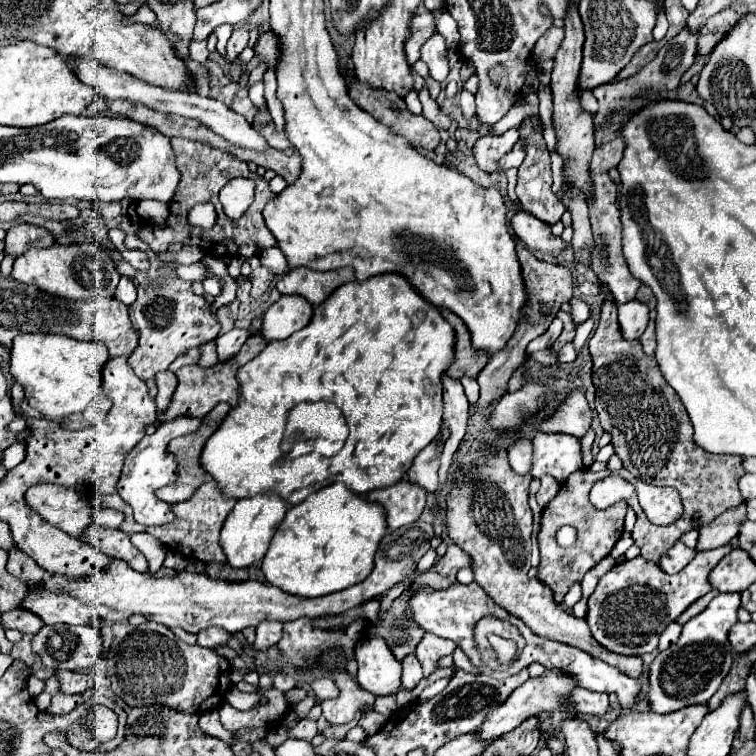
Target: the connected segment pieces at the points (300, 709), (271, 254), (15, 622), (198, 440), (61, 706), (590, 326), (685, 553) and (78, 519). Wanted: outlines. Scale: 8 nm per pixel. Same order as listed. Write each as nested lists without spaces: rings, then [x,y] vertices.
[[[306,696],[302,701],[300,701],[295,707],[294,710],[298,714],[299,720],[306,719],[308,713],[312,707],[316,704],[315,698],[312,696]]]
[[[268,249],[268,251],[264,251],[262,257],[260,257],[260,263],[262,263],[264,267],[272,269],[276,275],[286,273],[286,269],[288,269],[286,257],[284,257],[284,253],[282,253],[280,249]]]
[[[22,607],[4,613],[2,615],[2,625],[6,629],[20,629],[28,635],[34,635],[44,627],[44,623],[42,623],[42,619],[38,619],[38,615],[34,615],[32,611],[26,611]]]
[[[218,403],[204,417],[198,431],[170,441],[168,449],[178,459],[178,479],[174,485],[168,485],[168,487],[162,487],[156,491],[162,501],[166,501],[166,503],[186,501],[208,479],[208,473],[202,469],[202,463],[200,463],[202,447],[208,441],[208,437],[218,429],[218,425],[226,419],[228,411],[230,411],[228,403]]]
[[[94,691],[82,693],[82,695],[62,695],[62,693],[58,693],[58,695],[52,697],[52,703],[50,703],[48,711],[50,713],[56,713],[56,715],[64,715],[70,709],[74,709],[76,705],[80,705],[82,703],[82,697],[88,697],[88,695],[94,695]]]
[[[589,318],[588,320],[579,324],[576,327],[573,343],[577,354],[580,353],[584,344],[590,338],[590,334],[593,329],[594,329],[594,321],[591,318]]]
[[[676,541],[676,543],[662,555],[662,559],[660,559],[660,569],[666,571],[668,575],[678,573],[680,569],[684,569],[684,567],[690,563],[690,559],[694,559],[694,555],[696,555],[694,549],[686,547],[682,541]]]
[[[34,485],[26,493],[26,503],[36,509],[48,523],[60,527],[68,535],[80,539],[82,531],[94,523],[90,503],[76,491],[60,485]]]

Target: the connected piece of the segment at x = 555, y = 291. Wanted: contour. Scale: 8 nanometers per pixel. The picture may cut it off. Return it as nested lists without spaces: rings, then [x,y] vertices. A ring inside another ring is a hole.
[[[514,237],[514,241],[516,241],[518,259],[520,259],[520,265],[522,265],[522,277],[524,277],[526,289],[528,289],[528,305],[526,305],[528,321],[518,325],[516,335],[530,341],[530,339],[542,335],[548,329],[548,325],[552,323],[552,319],[556,317],[560,305],[572,299],[572,271],[568,267],[562,267],[562,265],[540,261],[538,257],[532,255],[532,251],[528,247],[524,247],[524,243],[518,237]]]

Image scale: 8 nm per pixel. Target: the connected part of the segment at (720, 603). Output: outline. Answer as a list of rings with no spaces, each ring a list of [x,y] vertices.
[[[720,593],[702,613],[698,613],[682,627],[682,635],[676,647],[658,653],[658,657],[650,665],[648,699],[652,711],[670,713],[688,705],[706,703],[718,691],[722,679],[728,675],[730,665],[734,661],[734,653],[728,645],[728,631],[738,621],[738,607],[738,593]]]

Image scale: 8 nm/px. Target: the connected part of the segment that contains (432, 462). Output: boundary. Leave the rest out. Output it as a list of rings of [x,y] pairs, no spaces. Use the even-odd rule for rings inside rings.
[[[434,439],[430,445],[426,445],[414,459],[412,467],[408,469],[408,479],[412,483],[418,483],[426,491],[434,493],[438,489],[438,469],[440,469],[440,455],[442,455],[442,443]]]

